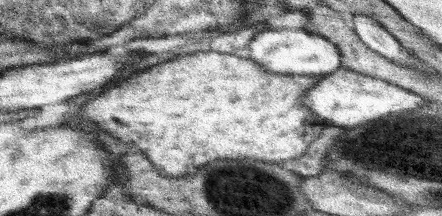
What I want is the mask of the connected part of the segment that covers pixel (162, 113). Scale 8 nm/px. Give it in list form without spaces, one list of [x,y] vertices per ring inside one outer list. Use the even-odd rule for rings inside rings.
[[[198,51],[198,53],[192,53],[192,55],[176,55],[172,59],[158,63],[144,71],[140,71],[142,75],[132,75],[130,79],[124,79],[122,83],[118,83],[118,87],[108,88],[102,95],[97,95],[98,99],[89,99],[82,109],[78,111],[82,123],[90,121],[90,123],[96,123],[96,129],[104,129],[108,133],[114,133],[116,139],[120,139],[122,143],[126,143],[128,147],[134,147],[136,151],[142,151],[148,155],[148,159],[152,163],[158,163],[156,168],[162,175],[170,176],[187,176],[192,175],[201,170],[206,163],[214,161],[214,159],[234,159],[234,153],[236,157],[254,157],[254,159],[264,159],[264,161],[286,161],[286,159],[298,159],[302,157],[306,151],[308,151],[308,145],[320,137],[320,131],[324,129],[322,123],[326,123],[324,119],[319,118],[314,114],[308,106],[302,104],[302,97],[308,89],[312,89],[312,85],[316,85],[322,75],[302,75],[302,74],[280,74],[271,73],[258,64],[256,60],[250,60],[250,58],[242,57],[237,53],[220,53],[216,51]]]

